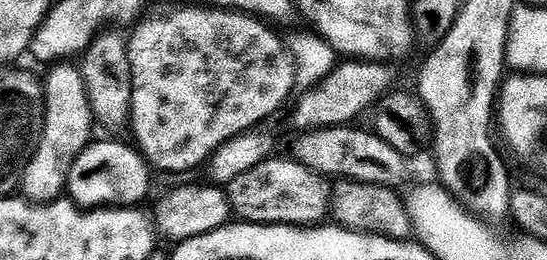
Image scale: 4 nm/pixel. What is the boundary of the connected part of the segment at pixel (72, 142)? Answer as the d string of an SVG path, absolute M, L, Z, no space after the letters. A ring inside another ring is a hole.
M60 62L53 68L44 82L45 118L43 136L36 148L31 162L24 168L21 176L21 193L29 203L52 203L64 192L70 165L77 160L78 154L91 143L92 124L96 119L92 115L87 90L81 69Z

